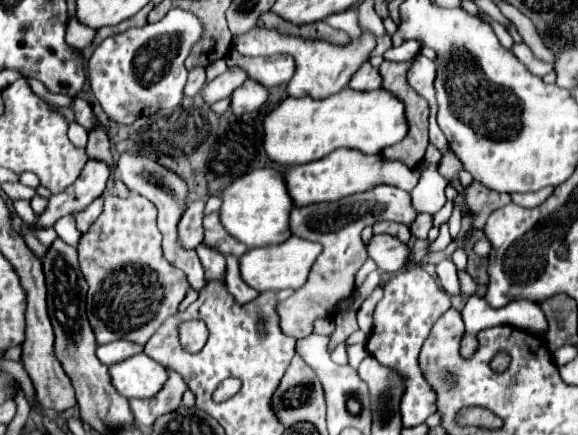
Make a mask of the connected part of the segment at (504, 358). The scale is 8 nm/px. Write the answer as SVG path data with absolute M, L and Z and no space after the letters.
M501 351L501 353L497 353L497 355L491 359L491 369L493 369L493 371L505 371L505 369L509 367L509 361L511 361L509 353Z

